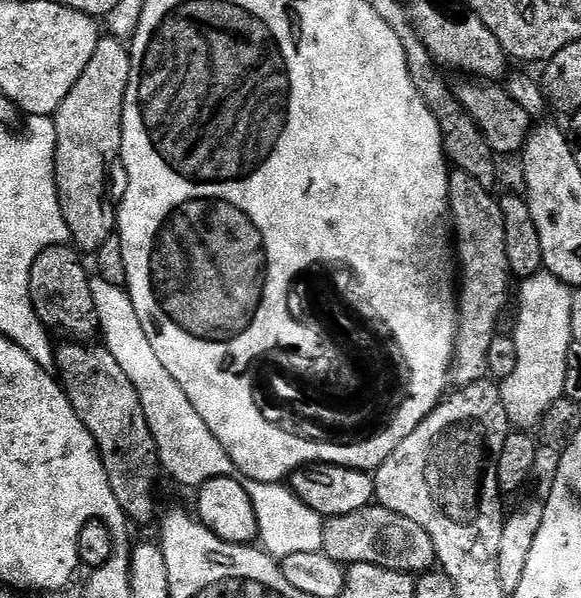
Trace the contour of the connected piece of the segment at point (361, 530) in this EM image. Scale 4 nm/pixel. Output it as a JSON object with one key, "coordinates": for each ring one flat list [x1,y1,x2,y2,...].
{"coordinates":[[380,506,355,510,355,514,328,517,321,552,342,566,370,564,383,566,383,570,410,574,428,572,437,564,435,546,428,534,418,524,411,522,411,518]]}

